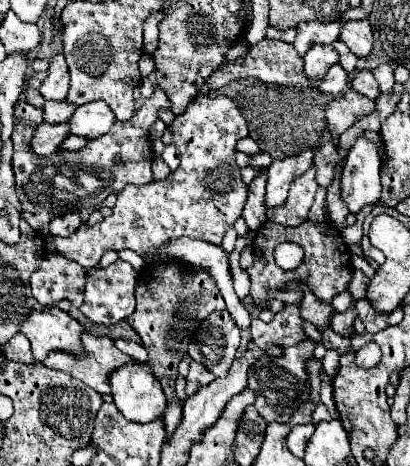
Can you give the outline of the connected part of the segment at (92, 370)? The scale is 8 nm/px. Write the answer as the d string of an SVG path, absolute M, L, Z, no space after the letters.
M84 333L82 337L86 351L84 357L56 351L44 359L44 365L56 371L70 373L100 395L110 393L110 375L122 365L132 365L138 361L134 361L130 355L120 353L110 337L94 337L90 333Z

